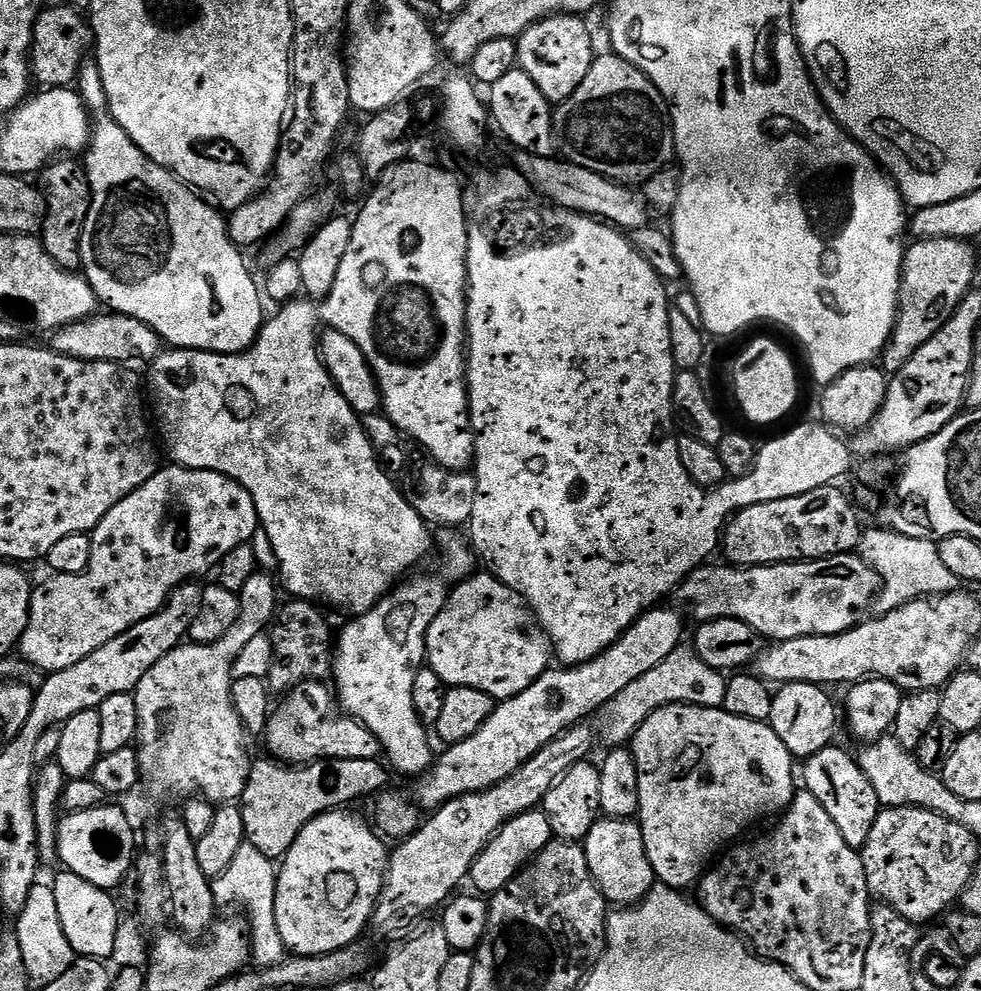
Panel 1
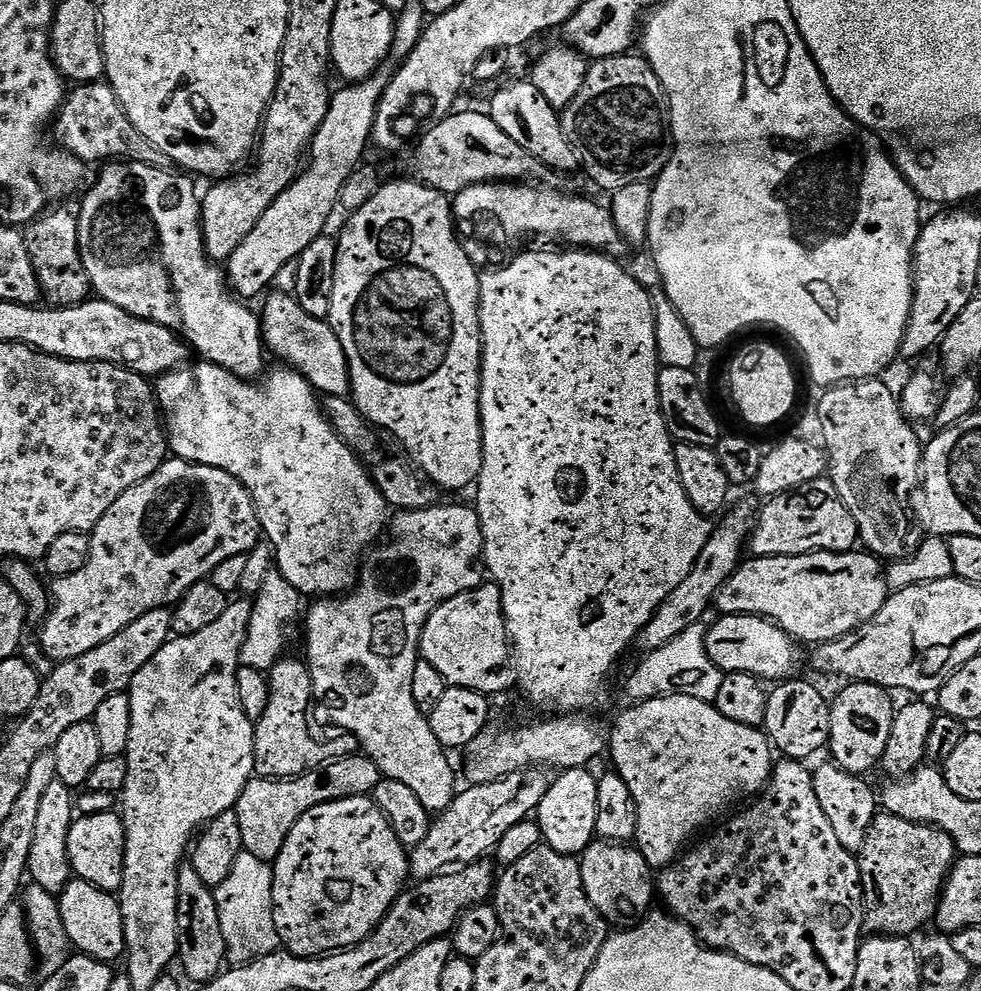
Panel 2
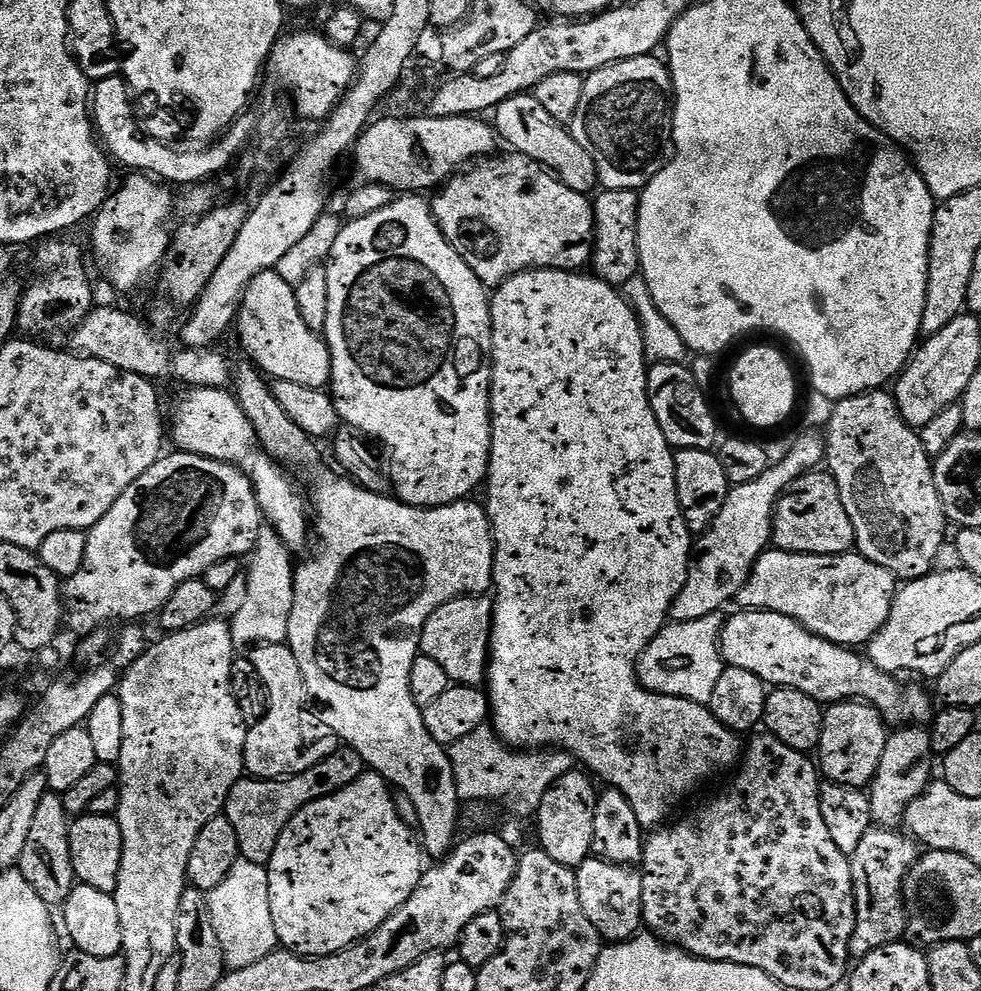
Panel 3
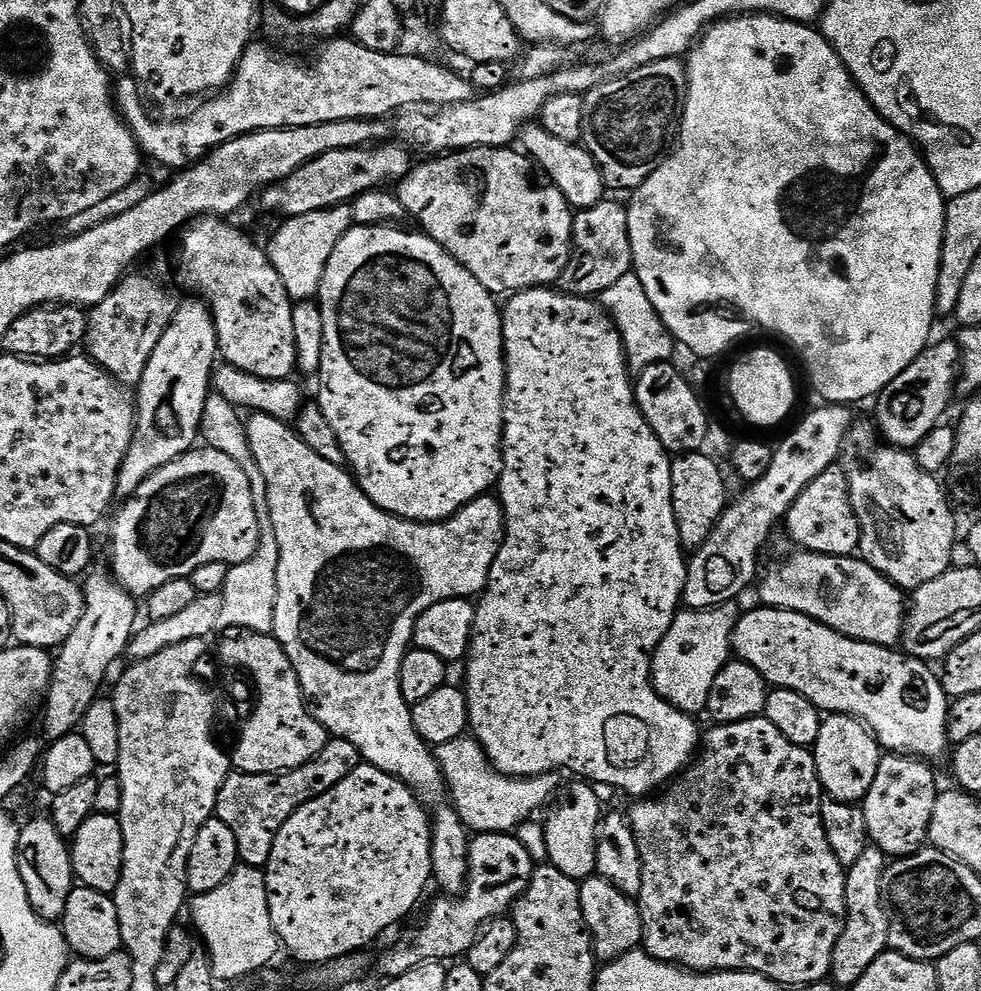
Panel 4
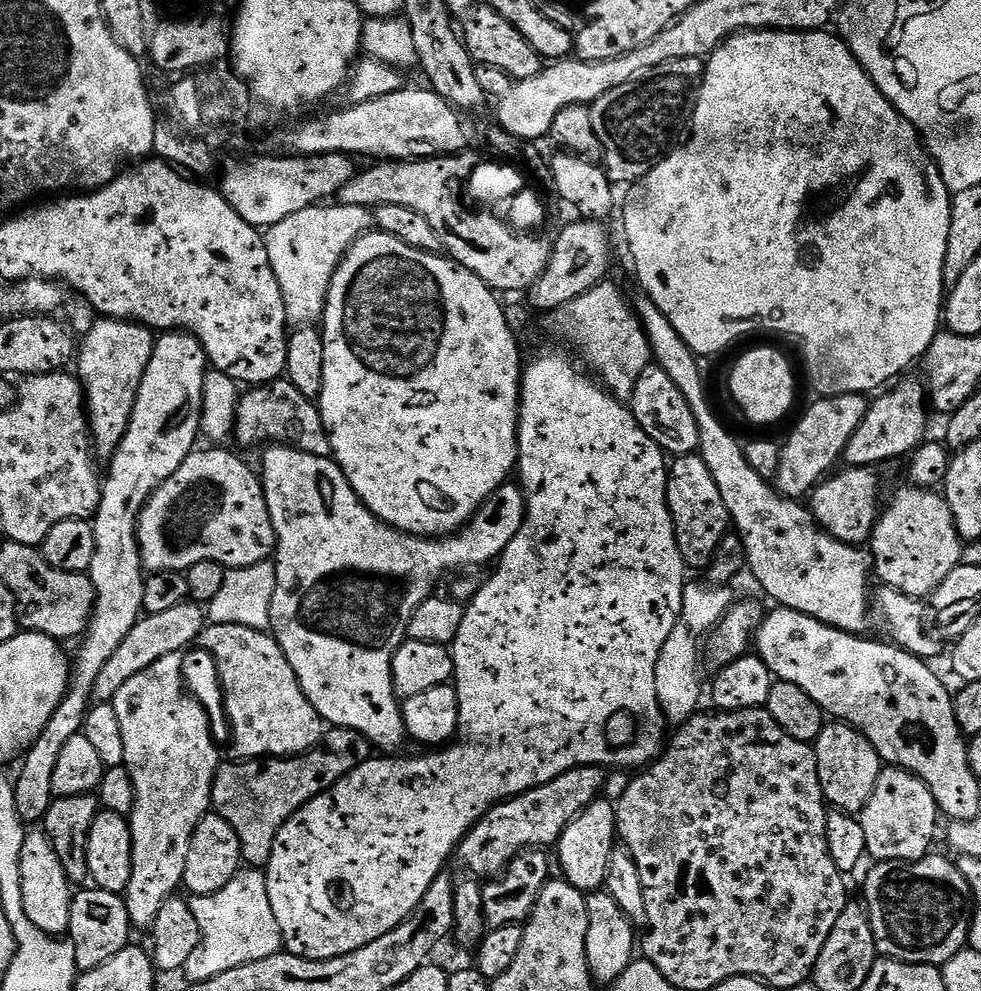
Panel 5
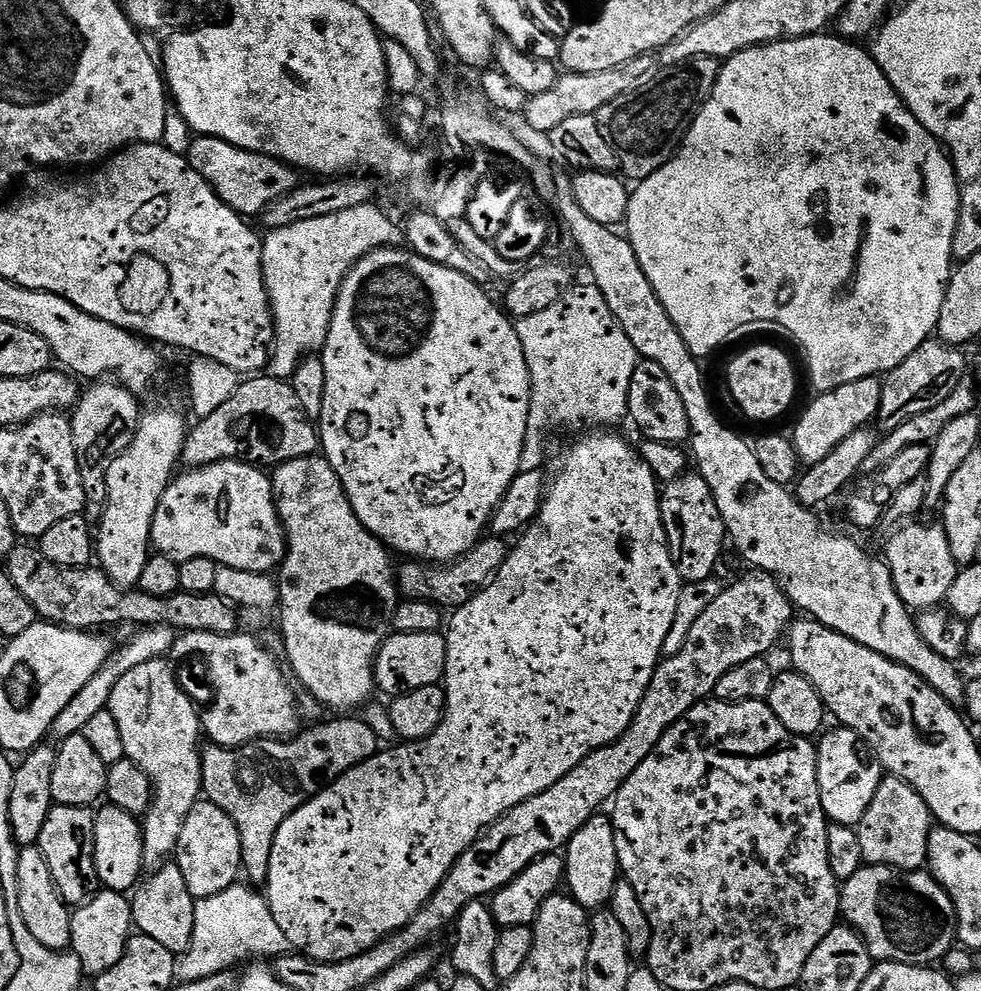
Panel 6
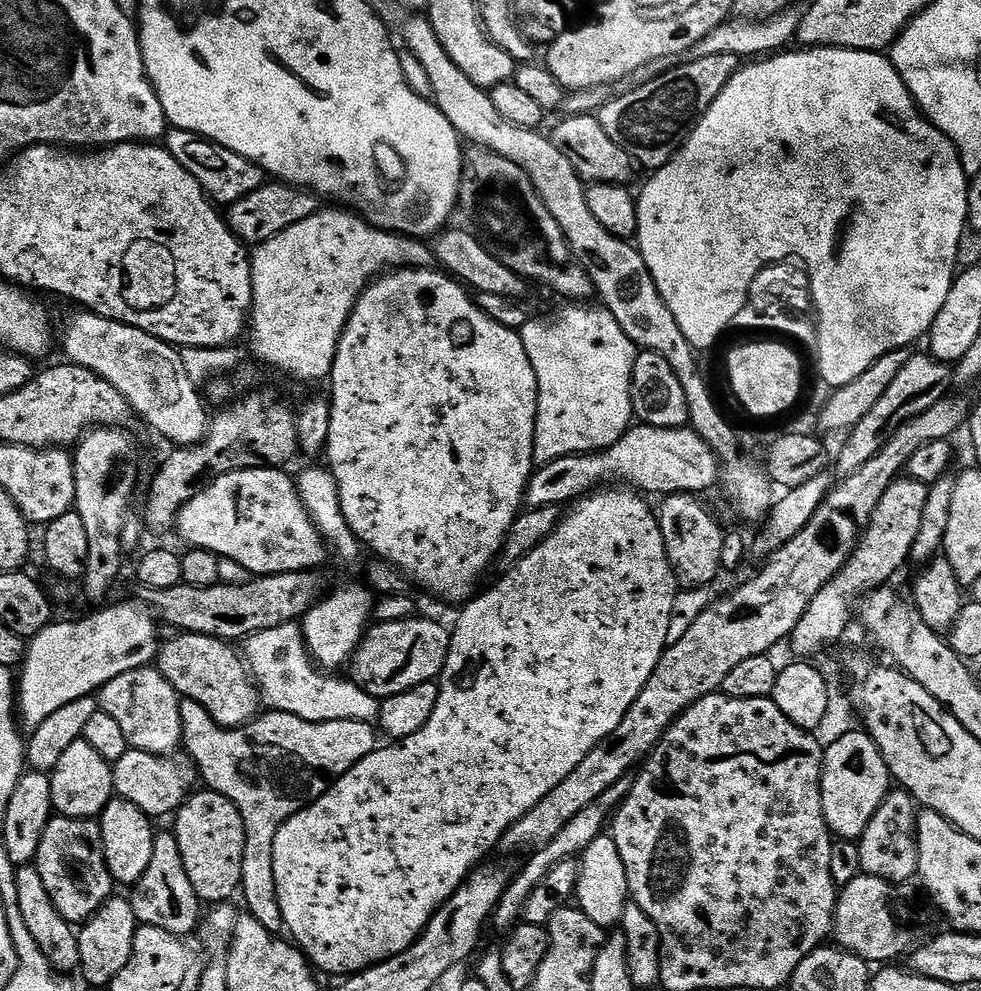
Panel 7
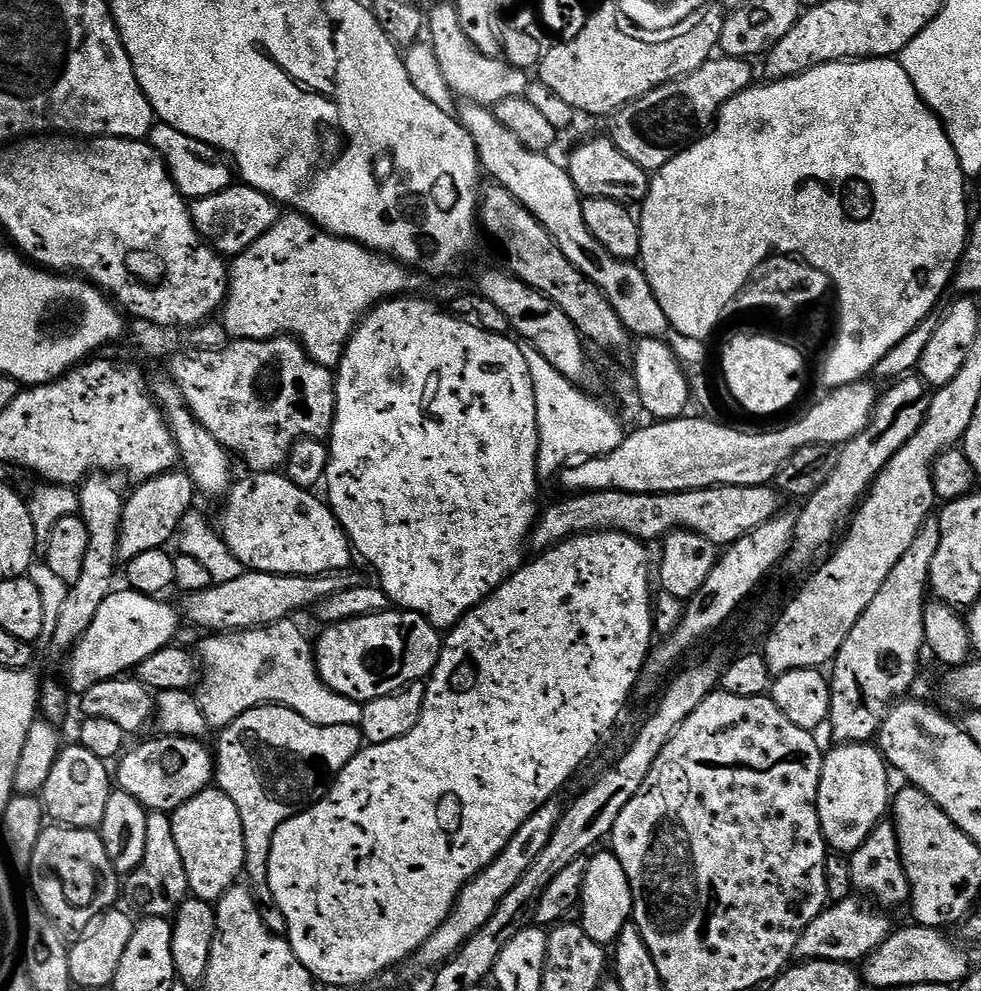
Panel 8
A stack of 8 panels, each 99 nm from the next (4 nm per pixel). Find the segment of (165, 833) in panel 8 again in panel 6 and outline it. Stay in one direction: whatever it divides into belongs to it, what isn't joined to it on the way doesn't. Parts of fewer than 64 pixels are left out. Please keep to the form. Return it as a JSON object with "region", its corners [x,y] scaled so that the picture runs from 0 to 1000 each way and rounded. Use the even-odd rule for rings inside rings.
{"region":[[[178,870],[165,873],[152,884],[155,885],[152,888],[150,885],[134,905],[135,931],[141,937],[142,943],[157,947],[157,951],[169,955],[169,959],[187,963],[192,960],[198,942],[200,907],[190,895],[190,890],[186,887],[186,878],[181,878]]]}

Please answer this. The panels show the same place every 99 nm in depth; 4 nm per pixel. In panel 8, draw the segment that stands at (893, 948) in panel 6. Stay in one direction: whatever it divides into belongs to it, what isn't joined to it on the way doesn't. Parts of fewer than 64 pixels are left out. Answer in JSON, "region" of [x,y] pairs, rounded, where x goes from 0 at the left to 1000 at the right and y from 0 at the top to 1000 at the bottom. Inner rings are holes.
{"region":[[[873,902],[861,908],[851,909],[841,916],[838,922],[834,922],[834,926],[826,930],[826,934],[822,934],[811,956],[811,965],[817,970],[849,969],[859,973],[880,971],[892,957],[899,955],[899,951],[903,951],[903,947],[909,943],[911,931],[909,932],[905,924],[908,923],[902,917]]]}

